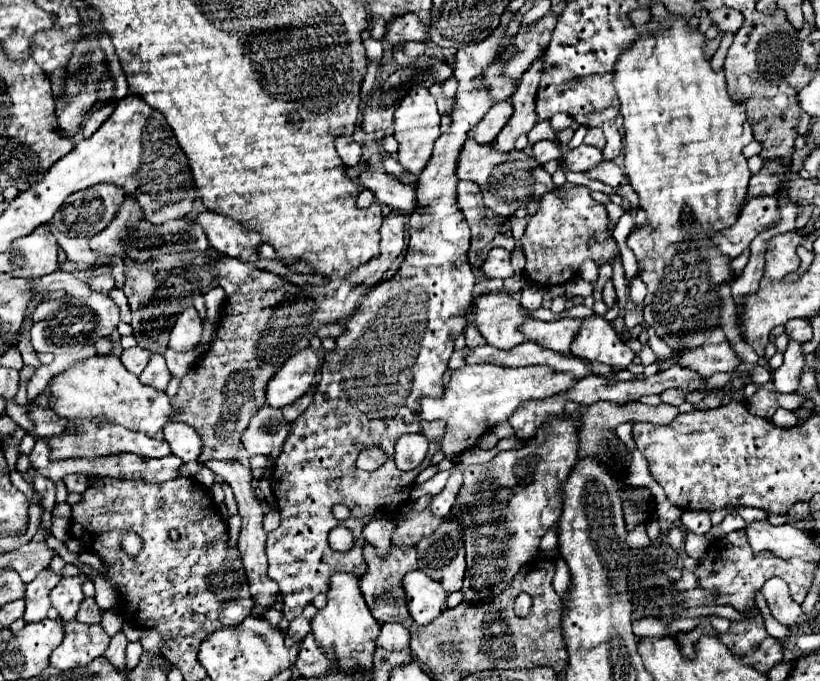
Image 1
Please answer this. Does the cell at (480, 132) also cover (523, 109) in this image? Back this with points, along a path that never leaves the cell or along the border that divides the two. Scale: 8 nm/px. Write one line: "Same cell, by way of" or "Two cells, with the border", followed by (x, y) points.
Two cells, with the border (493, 144), (514, 113), (510, 99)

